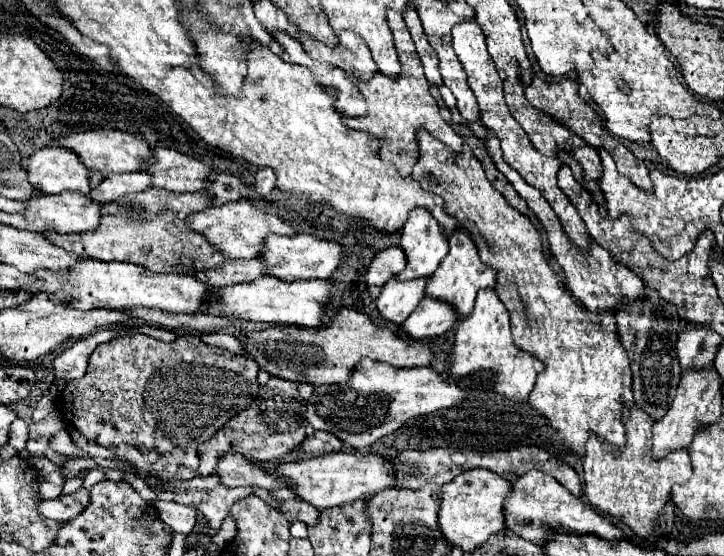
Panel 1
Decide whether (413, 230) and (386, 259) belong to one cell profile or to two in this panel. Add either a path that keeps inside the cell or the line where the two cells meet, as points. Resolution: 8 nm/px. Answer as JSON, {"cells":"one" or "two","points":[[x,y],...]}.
{"cells":"two","points":[[396,277],[397,274],[400,274],[405,269],[405,266],[407,266],[407,255],[405,254],[403,247],[399,245]]}

